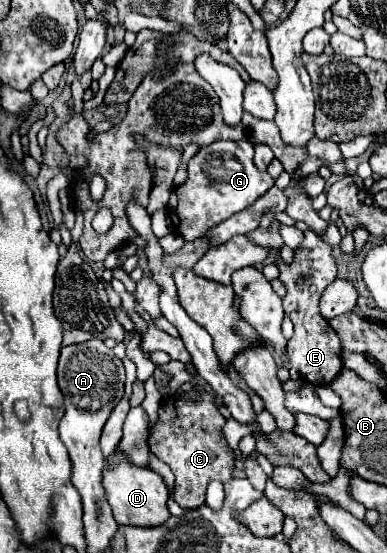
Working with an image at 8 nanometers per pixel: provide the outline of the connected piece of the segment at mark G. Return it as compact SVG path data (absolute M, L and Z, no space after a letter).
M216 140L208 148L200 148L200 152L188 160L188 178L172 190L168 202L168 216L184 240L204 236L208 228L214 228L232 214L248 208L268 188L272 188L274 180L266 172L260 172L252 158L254 148L250 142Z

